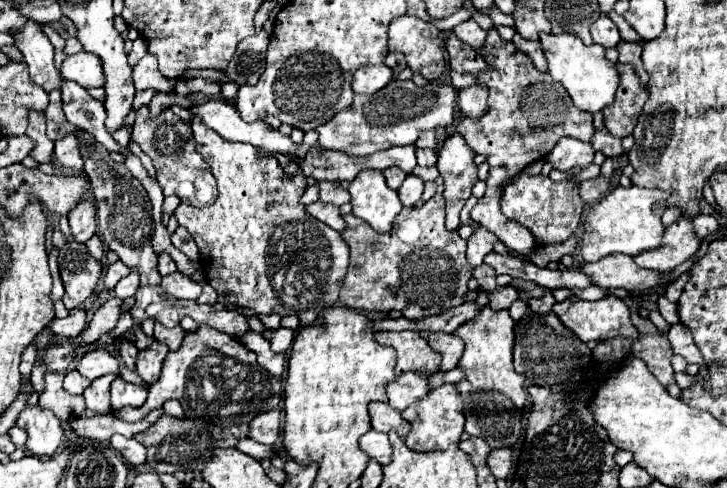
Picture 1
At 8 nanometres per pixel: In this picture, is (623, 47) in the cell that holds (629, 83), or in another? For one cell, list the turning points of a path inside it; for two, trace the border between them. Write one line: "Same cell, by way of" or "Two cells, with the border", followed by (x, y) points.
Two cells, with the border (618, 63), (633, 66), (634, 70), (636, 71), (636, 74), (639, 76), (640, 82), (645, 87), (647, 87)

